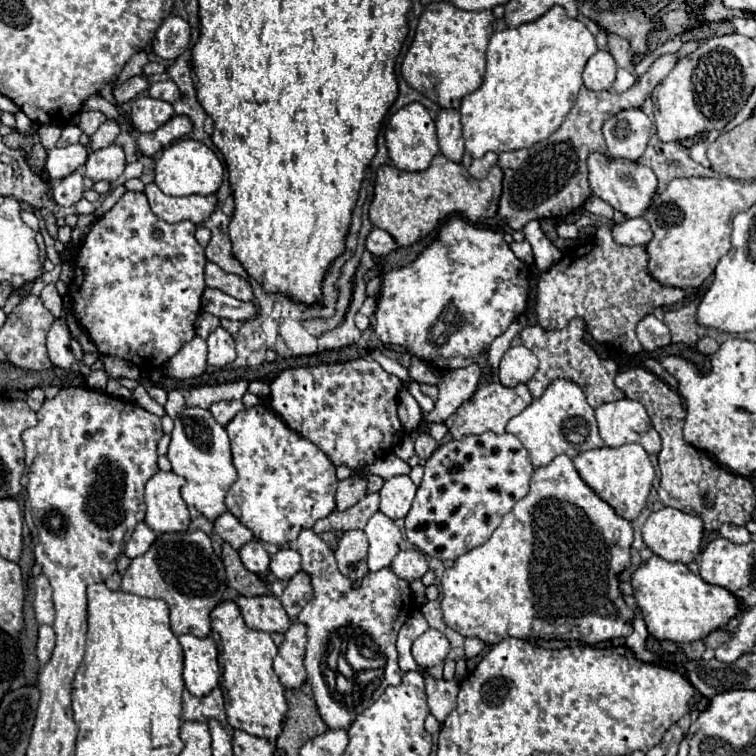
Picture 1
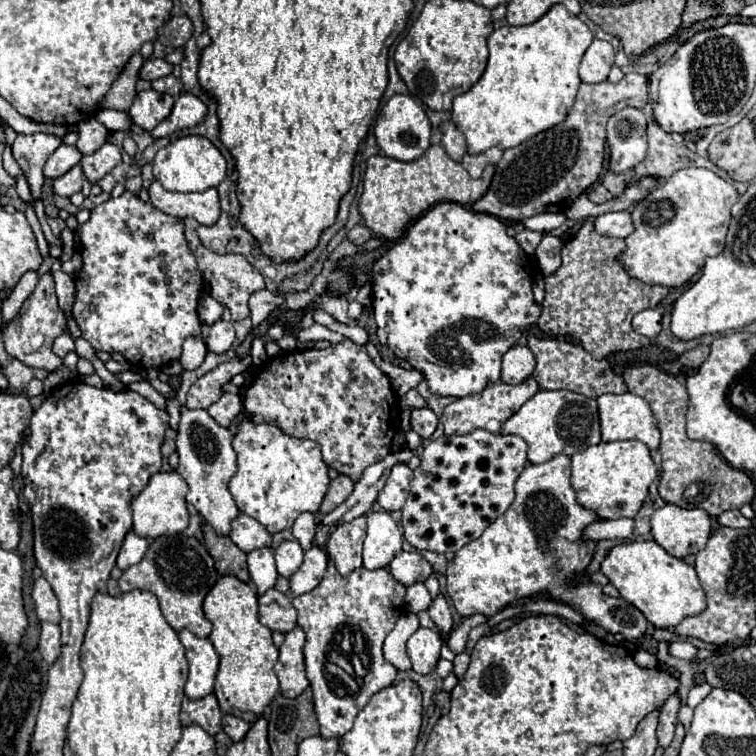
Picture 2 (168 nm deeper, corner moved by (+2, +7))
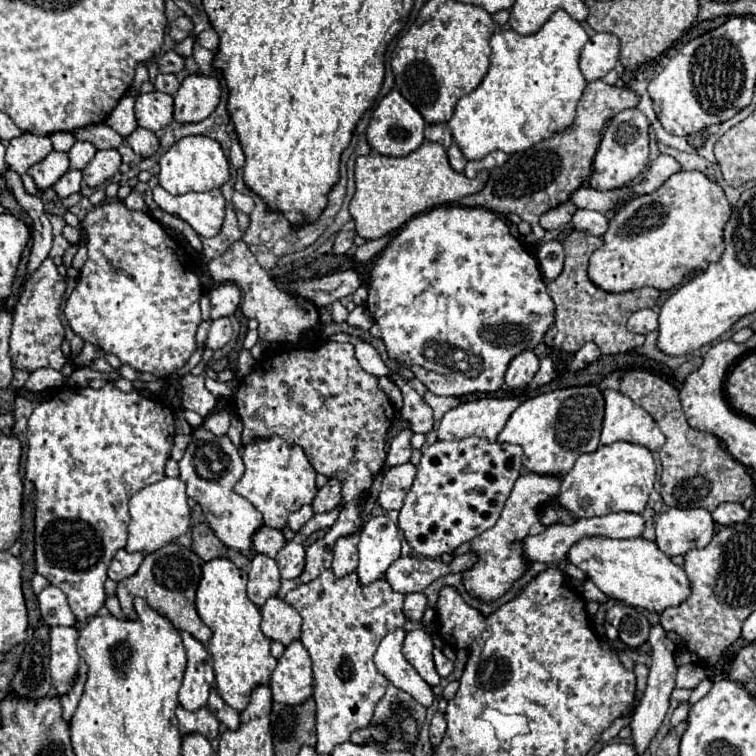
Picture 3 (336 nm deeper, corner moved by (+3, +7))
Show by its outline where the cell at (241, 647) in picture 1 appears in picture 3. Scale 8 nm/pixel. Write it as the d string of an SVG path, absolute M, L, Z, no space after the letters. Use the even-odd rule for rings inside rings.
M220 557L202 565L202 579L196 589L196 611L212 629L212 639L206 645L216 673L216 689L220 697L236 711L242 711L256 685L268 683L276 659L270 653L270 639L260 629L260 609L246 597L248 575L232 561Z

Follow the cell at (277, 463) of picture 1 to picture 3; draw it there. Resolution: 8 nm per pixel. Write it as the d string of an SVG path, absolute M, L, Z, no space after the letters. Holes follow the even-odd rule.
M270 437L270 439L256 441L252 445L246 445L242 451L242 459L244 459L246 471L240 483L236 483L234 491L246 497L264 515L264 523L268 527L284 529L288 515L300 509L300 505L312 503L314 495L318 493L316 471L312 469L308 457L298 445L288 445L280 437Z

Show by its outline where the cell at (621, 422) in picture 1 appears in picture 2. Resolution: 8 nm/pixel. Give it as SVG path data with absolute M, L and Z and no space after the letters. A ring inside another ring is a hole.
M607 393L597 399L597 405L602 441L639 439L649 449L657 449L659 429L649 403L643 397L633 393Z

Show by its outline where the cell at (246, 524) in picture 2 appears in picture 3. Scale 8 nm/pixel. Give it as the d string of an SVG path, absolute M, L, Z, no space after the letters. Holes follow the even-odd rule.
M262 527L254 533L252 537L252 545L256 553L264 553L268 557L276 557L276 553L286 545L286 539L282 535L282 531L272 529L272 527Z

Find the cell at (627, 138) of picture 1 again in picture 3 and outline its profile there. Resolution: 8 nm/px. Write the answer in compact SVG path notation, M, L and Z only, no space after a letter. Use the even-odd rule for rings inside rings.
M624 109L622 113L618 113L616 117L610 119L600 147L594 155L594 163L592 163L592 173L590 173L590 187L598 189L598 191L608 191L608 189L618 189L624 187L628 183L632 183L634 179L638 179L638 175L646 169L648 165L648 117L640 111L640 109Z

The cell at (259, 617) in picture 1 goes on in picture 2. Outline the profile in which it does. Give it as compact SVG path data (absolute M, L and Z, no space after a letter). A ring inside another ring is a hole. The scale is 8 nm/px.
M277 589L257 597L259 601L259 621L271 631L289 633L297 625L297 611L291 605L291 599Z

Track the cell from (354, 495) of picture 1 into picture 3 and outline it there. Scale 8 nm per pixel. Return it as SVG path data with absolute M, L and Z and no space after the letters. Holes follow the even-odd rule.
M330 479L314 497L312 501L312 509L314 513L326 513L326 511L332 511L340 505L340 481L336 479Z

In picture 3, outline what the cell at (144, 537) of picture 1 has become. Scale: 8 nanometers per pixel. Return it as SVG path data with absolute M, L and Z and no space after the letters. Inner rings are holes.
M120 549L112 559L112 565L108 569L108 579L120 583L120 581L132 577L138 571L142 559L144 559L142 553L126 553L124 549Z

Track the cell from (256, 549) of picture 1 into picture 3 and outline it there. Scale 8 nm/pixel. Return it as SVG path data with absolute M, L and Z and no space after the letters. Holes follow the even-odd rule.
M256 553L248 571L248 597L256 607L262 607L266 599L276 597L280 589L280 571L274 559Z

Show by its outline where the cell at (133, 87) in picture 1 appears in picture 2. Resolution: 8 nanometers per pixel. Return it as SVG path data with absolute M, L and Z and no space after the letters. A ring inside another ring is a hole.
M147 59L143 67L139 69L139 79L155 81L159 77L165 77L173 71L173 65L169 65L165 59Z

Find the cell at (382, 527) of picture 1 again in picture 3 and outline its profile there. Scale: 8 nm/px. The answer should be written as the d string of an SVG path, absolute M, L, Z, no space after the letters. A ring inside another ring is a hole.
M386 515L370 517L360 533L358 543L360 565L356 569L360 585L380 579L386 569L400 557L398 527Z

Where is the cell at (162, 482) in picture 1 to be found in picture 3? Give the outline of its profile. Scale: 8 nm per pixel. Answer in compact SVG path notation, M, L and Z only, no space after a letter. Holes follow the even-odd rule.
M162 479L152 483L130 497L130 523L128 523L128 553L154 553L164 545L176 541L190 527L190 507L186 497L186 485L180 479Z

